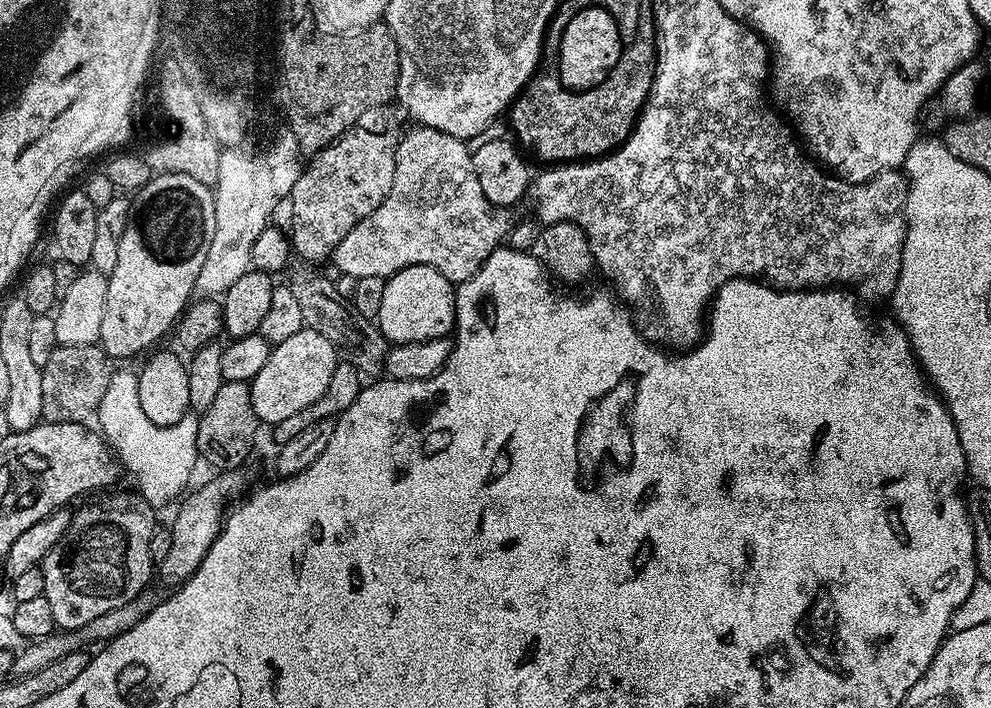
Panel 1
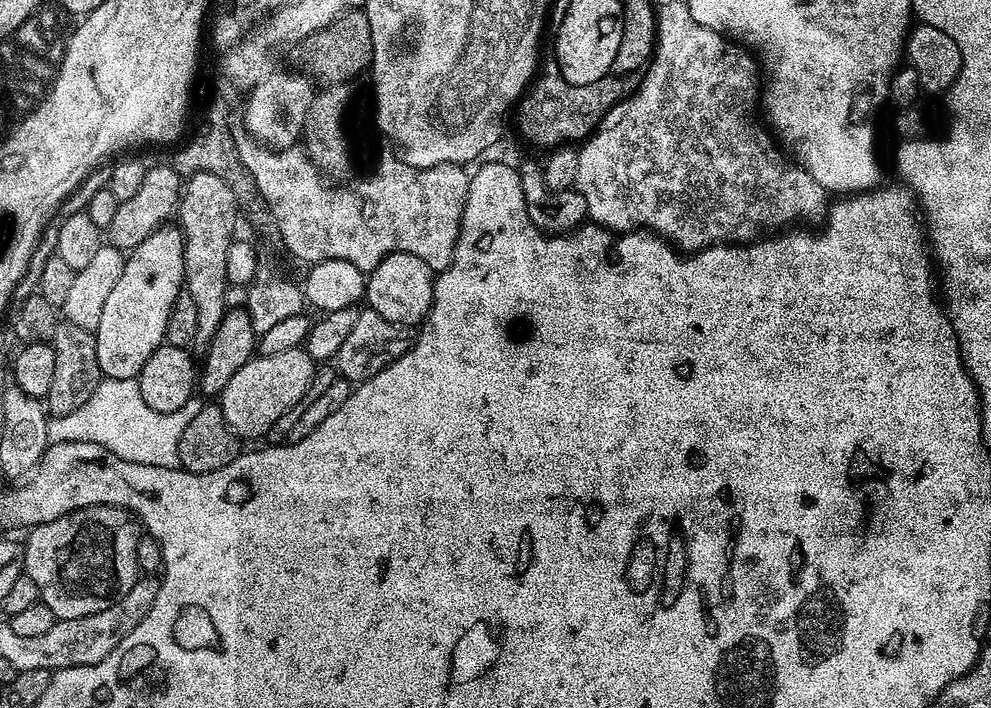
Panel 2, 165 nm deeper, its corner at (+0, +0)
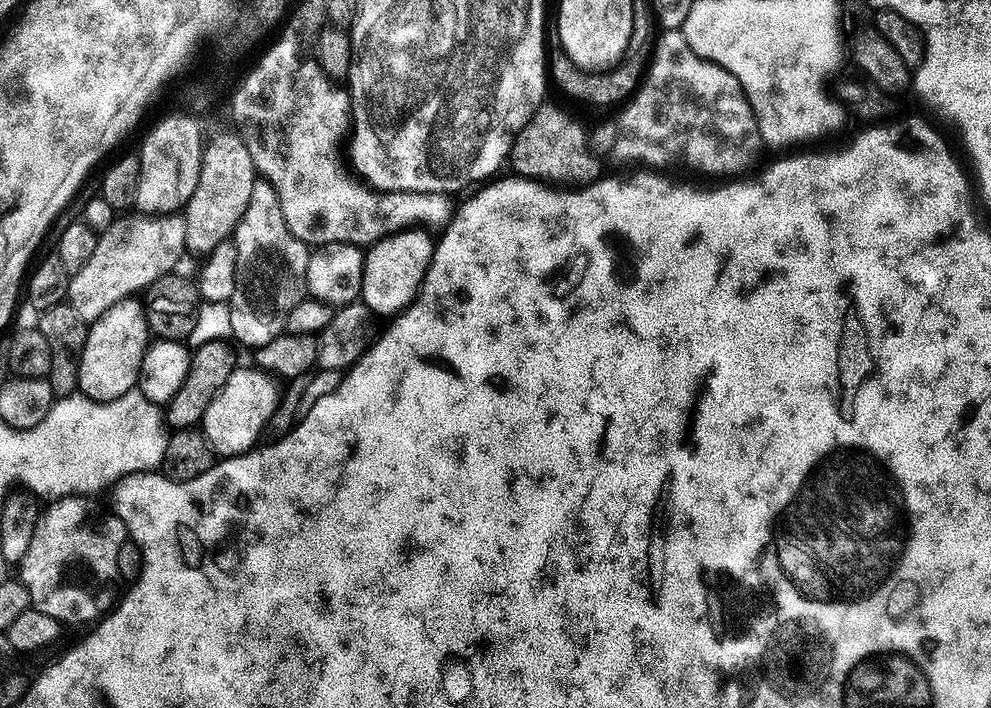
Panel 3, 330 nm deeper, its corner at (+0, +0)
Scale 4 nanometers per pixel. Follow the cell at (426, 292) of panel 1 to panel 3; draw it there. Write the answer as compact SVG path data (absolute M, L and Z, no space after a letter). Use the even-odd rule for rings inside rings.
M417 227L409 228L378 241L363 253L364 269L360 295L363 304L377 317L395 317L411 306L412 301L416 299L432 261L434 240L428 236L431 235L427 231Z

